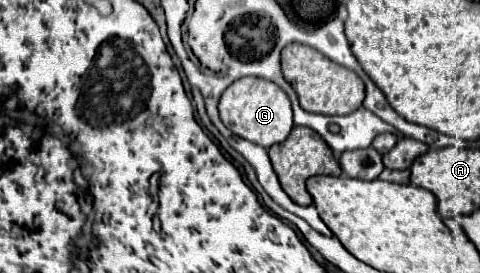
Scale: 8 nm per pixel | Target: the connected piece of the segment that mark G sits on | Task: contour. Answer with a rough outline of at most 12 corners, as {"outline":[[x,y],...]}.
{"outline":[[260,77],[234,81],[220,119],[238,137],[270,147],[288,137],[288,95]]}

